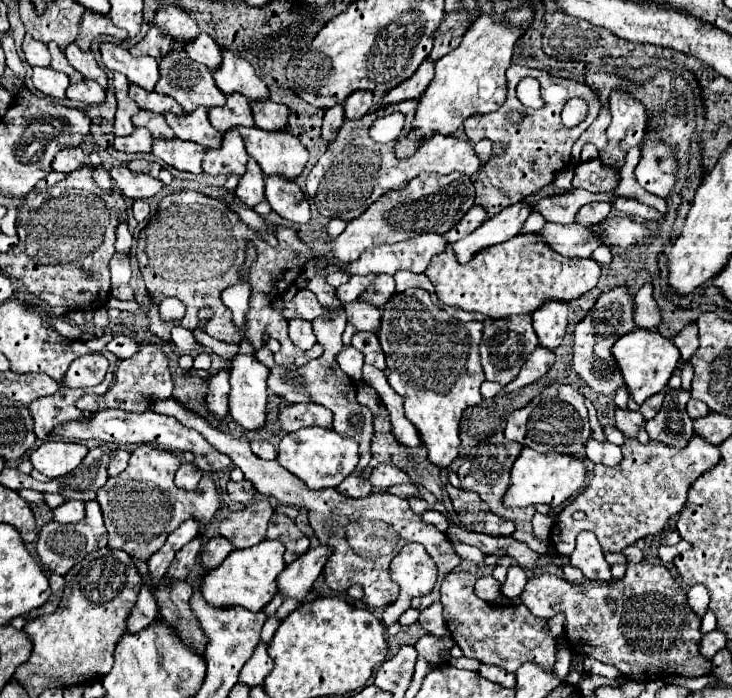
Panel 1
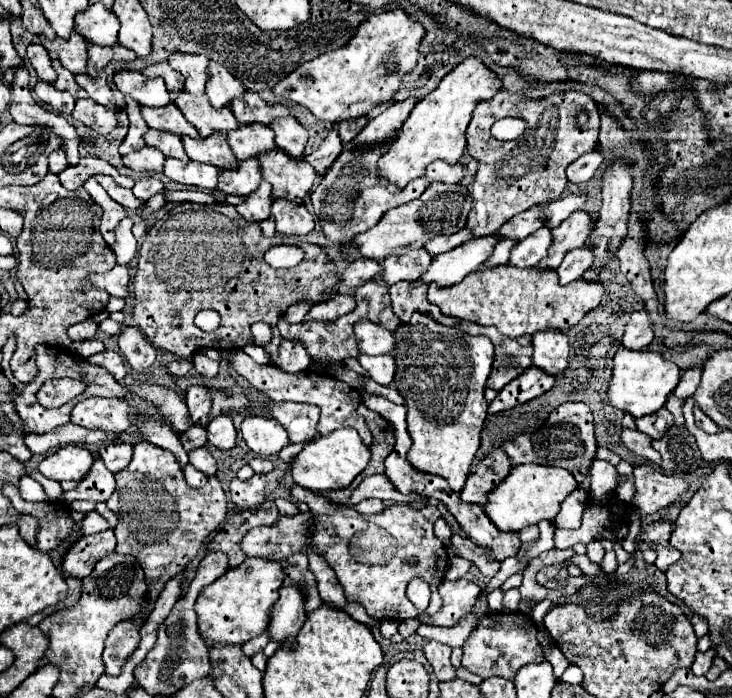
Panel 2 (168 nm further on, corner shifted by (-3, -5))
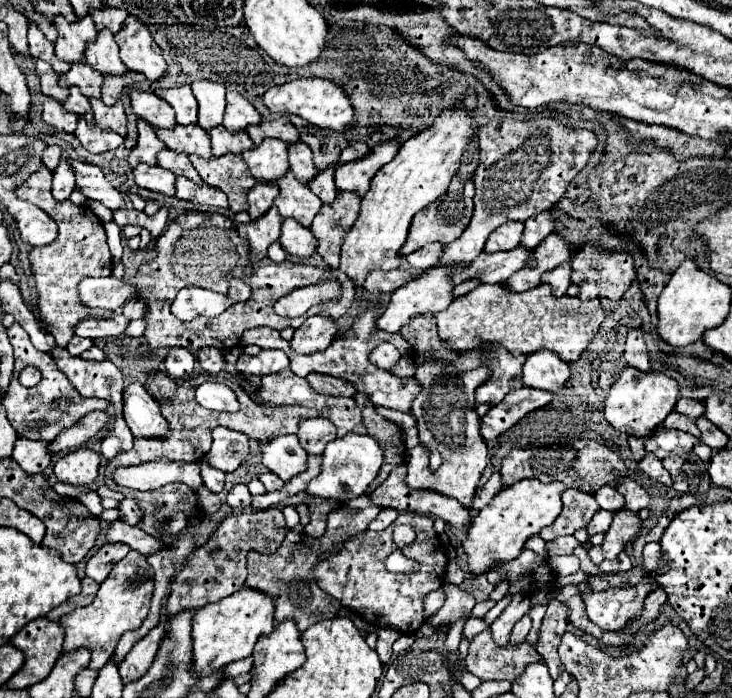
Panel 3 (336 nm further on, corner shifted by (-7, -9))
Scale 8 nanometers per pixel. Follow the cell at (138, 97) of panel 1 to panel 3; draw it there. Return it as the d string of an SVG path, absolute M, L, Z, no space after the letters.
M178 125L176 129L168 131L168 129L156 129L158 139L172 151L176 153L186 153L186 155L198 155L204 159L212 157L210 151L210 135L200 129L198 125L188 125L182 127Z

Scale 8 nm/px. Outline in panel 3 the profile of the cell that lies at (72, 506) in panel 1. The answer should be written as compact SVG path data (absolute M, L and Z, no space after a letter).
M122 521L112 523L112 527L108 531L108 539L126 543L130 549L142 553L144 557L150 557L152 553L158 553L164 547L162 539L152 537L152 535L144 533L140 527L132 527L132 525L126 525Z

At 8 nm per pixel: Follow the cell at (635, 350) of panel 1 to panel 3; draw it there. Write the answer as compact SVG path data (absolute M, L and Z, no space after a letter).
M626 367L604 401L604 419L624 435L650 437L662 425L666 415L674 409L676 399L678 399L678 383L674 379L658 371L642 373L638 369Z

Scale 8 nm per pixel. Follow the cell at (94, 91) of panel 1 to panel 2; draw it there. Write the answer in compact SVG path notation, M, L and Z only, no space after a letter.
M78 99L72 117L94 127L102 135L108 135L116 127L116 113L112 109L104 109L104 105L96 105L92 99Z

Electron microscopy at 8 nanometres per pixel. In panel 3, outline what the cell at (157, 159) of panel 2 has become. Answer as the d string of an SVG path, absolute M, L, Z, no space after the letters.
M144 163L138 165L134 169L134 179L136 185L142 189L150 189L168 197L176 195L176 175L166 169L160 169L158 165L156 167L148 167Z

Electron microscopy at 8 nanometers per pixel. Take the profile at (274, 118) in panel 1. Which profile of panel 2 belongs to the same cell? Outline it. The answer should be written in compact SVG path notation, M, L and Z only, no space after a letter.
M292 115L280 117L280 121L274 121L270 129L276 135L274 137L276 147L280 147L282 151L286 151L294 159L302 157L306 141L308 141L308 131L298 123L296 117L292 117Z

